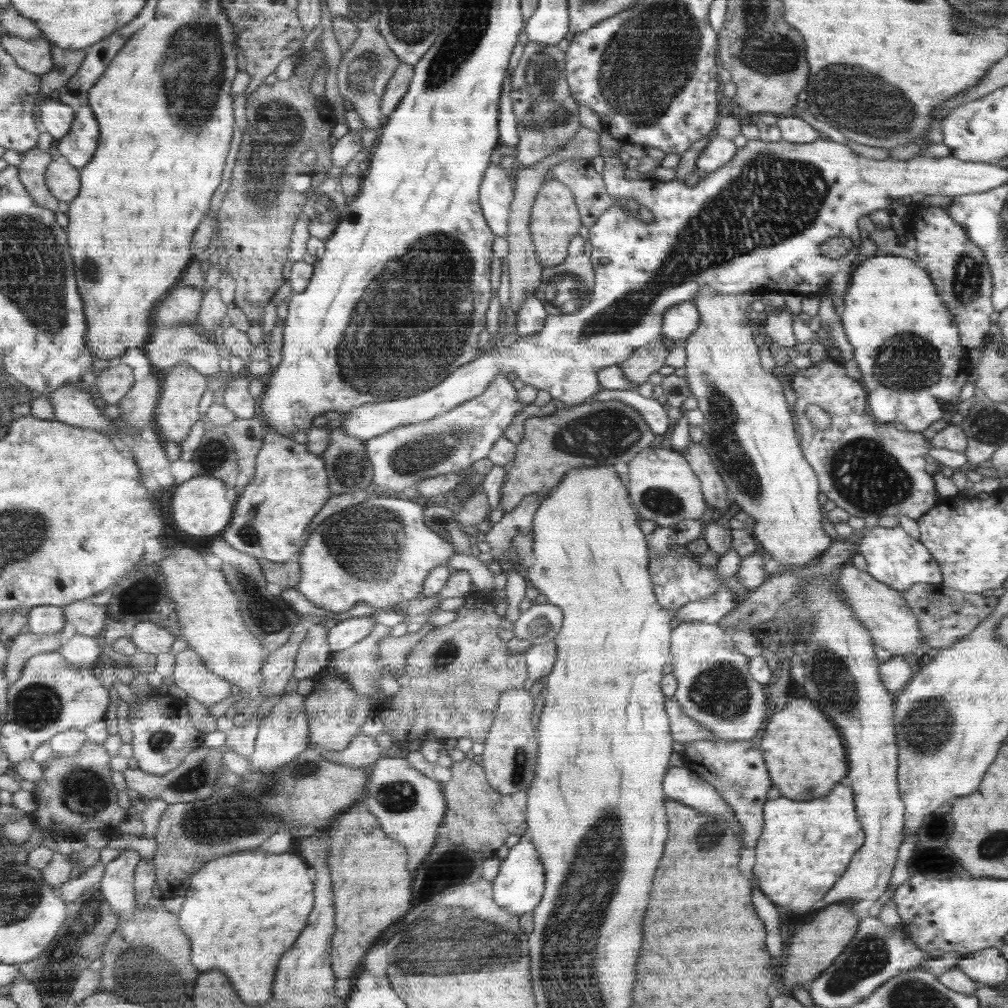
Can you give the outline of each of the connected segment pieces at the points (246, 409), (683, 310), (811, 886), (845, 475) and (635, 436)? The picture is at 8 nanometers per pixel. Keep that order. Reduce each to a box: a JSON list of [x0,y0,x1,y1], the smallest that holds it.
[[223,372,258,418],[662,301,702,341],[754,784,865,914],[789,361,938,520],[499,400,656,513]]

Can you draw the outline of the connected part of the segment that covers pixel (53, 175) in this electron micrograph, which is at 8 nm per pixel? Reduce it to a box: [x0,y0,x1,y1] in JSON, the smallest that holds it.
[47,159,82,204]

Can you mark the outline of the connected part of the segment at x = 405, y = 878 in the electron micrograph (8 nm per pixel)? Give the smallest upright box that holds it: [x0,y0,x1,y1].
[328,808,410,978]

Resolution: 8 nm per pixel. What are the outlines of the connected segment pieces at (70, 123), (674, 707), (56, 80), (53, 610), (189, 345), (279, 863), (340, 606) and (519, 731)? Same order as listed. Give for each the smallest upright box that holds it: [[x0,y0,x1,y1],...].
[[40,99,76,139],[667,698,719,744],[41,43,89,97],[24,605,69,635],[144,324,223,376],[180,852,314,1002],[296,495,457,613],[482,690,540,794]]

